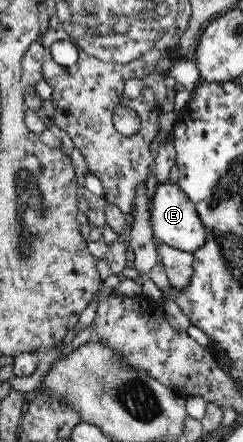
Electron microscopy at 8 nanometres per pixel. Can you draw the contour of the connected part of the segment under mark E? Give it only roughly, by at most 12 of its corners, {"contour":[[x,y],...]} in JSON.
{"contour":[[175,184],[157,186],[154,238],[194,255],[207,244],[195,204]]}

